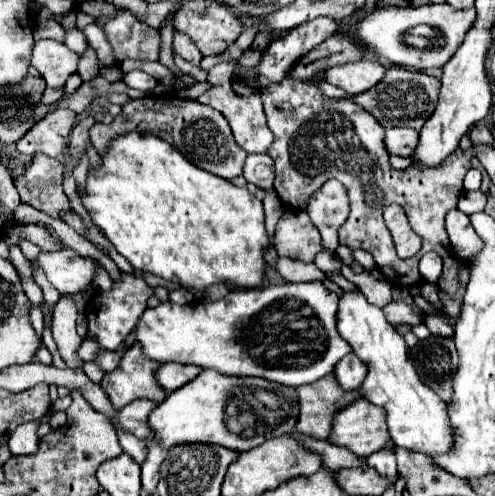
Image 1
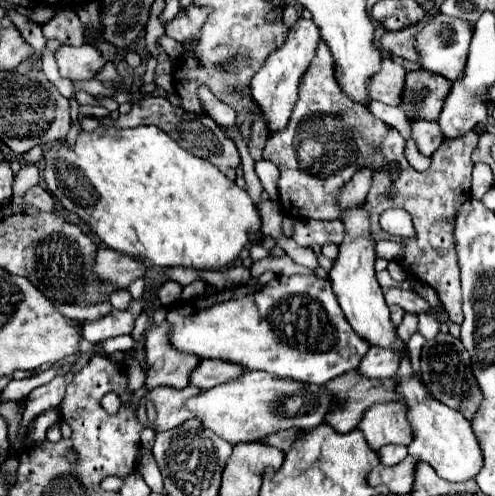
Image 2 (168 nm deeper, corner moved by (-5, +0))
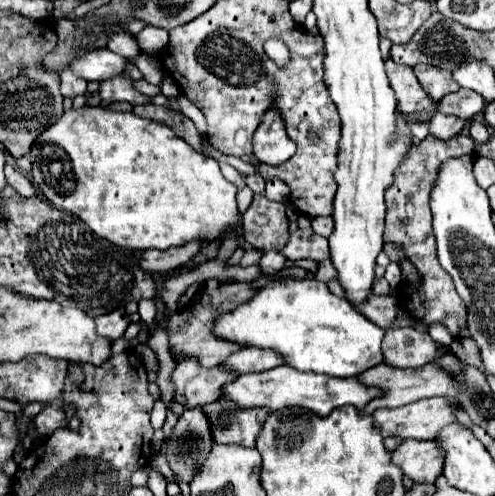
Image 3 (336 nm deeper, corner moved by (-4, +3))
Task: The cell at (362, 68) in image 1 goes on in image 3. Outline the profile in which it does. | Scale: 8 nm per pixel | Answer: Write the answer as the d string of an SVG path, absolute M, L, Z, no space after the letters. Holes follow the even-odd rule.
M393 60L385 62L387 68L387 76L389 76L389 84L395 90L397 96L397 106L401 112L411 114L411 112L435 112L439 102L433 102L431 96L427 96L427 92L423 92L423 88L419 86L413 68L403 66L403 64L395 64Z

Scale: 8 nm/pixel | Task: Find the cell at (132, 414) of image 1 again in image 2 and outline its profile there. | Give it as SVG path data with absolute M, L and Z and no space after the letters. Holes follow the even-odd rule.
M188 385L186 389L172 389L172 387L156 387L152 391L148 391L144 395L146 403L152 403L156 409L156 433L160 431L168 431L174 429L178 425L182 425L184 421L188 421L192 417L192 413L188 413L182 405L188 397L200 393L198 387Z

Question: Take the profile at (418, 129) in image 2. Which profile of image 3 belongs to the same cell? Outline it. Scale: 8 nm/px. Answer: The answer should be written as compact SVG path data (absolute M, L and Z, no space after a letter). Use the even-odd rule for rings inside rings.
M437 112L429 124L431 124L431 134L435 134L441 140L449 140L461 134L465 128L465 120L451 114L441 114L441 112Z

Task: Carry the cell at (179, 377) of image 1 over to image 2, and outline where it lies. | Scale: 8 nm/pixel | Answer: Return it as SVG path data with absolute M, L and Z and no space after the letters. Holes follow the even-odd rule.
M204 359L198 363L198 367L192 371L190 375L190 385L198 387L198 389L208 389L214 385L220 385L228 379L234 379L242 373L244 369L228 363L228 361L212 361L212 359Z

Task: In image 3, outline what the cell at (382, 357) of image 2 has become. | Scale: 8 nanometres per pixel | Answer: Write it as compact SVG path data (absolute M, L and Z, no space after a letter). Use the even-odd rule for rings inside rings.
M397 328L387 330L383 340L385 362L395 368L419 368L427 362L433 362L439 356L443 344L435 342L427 332L415 328Z

